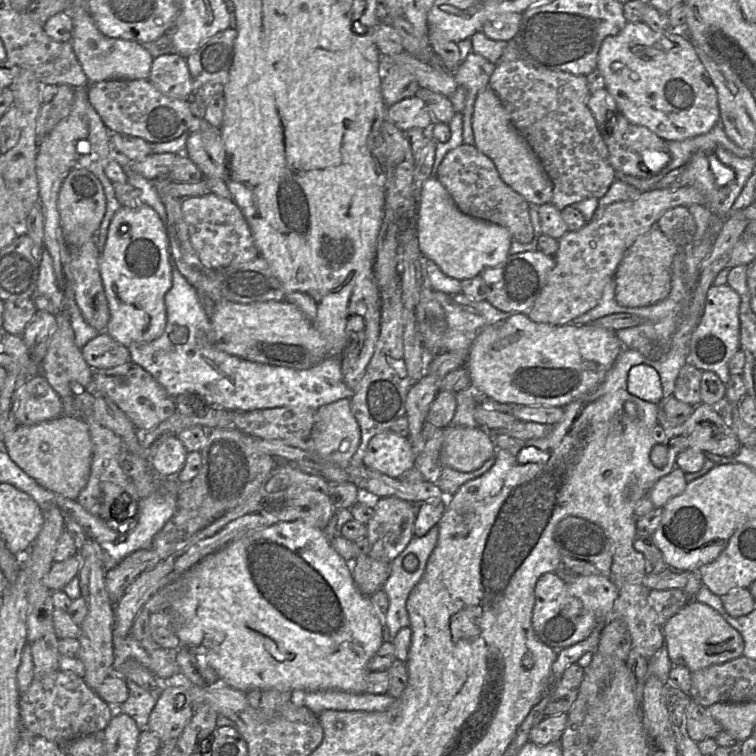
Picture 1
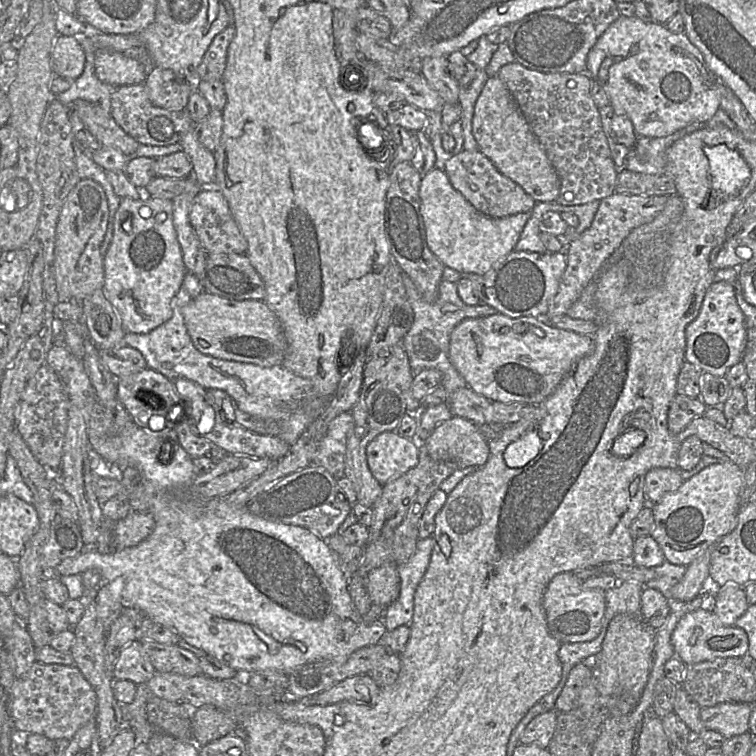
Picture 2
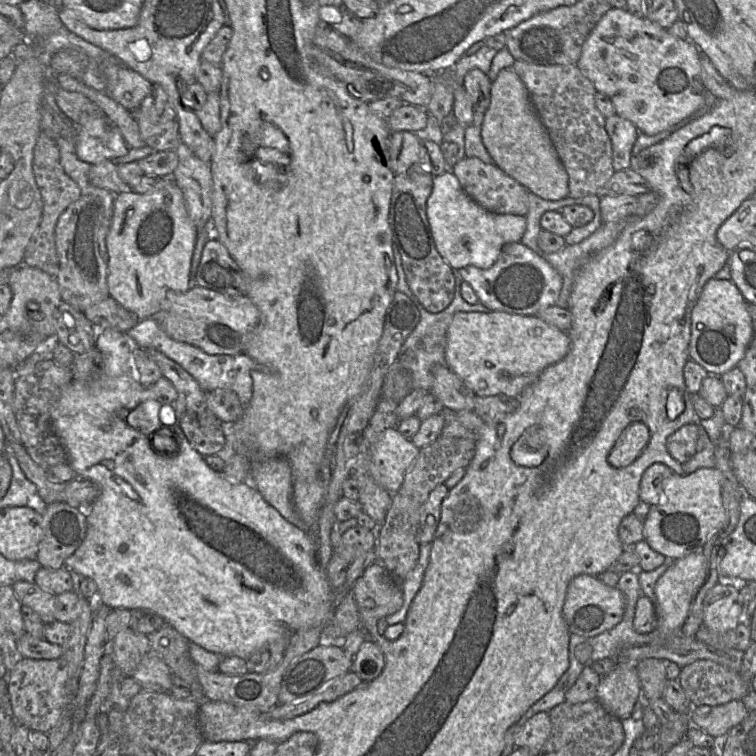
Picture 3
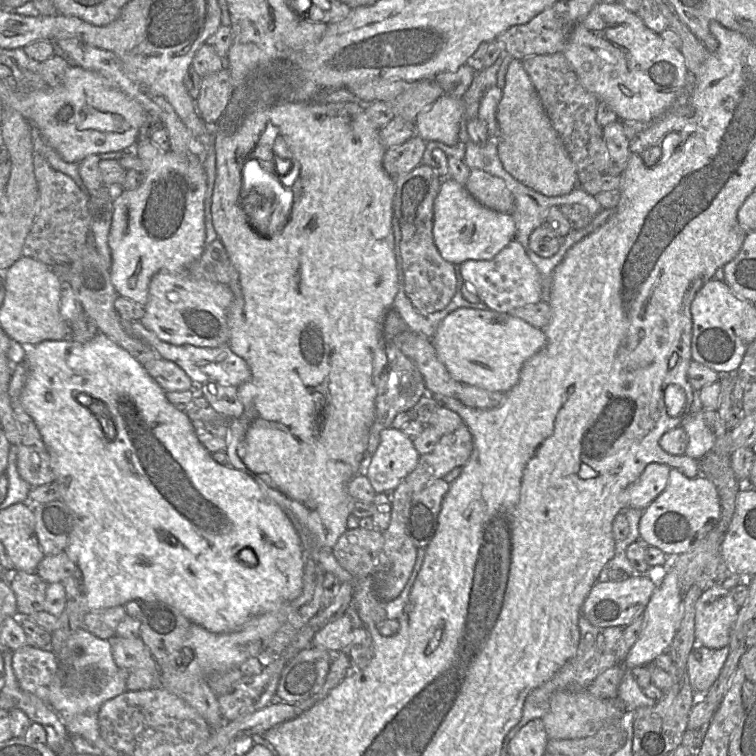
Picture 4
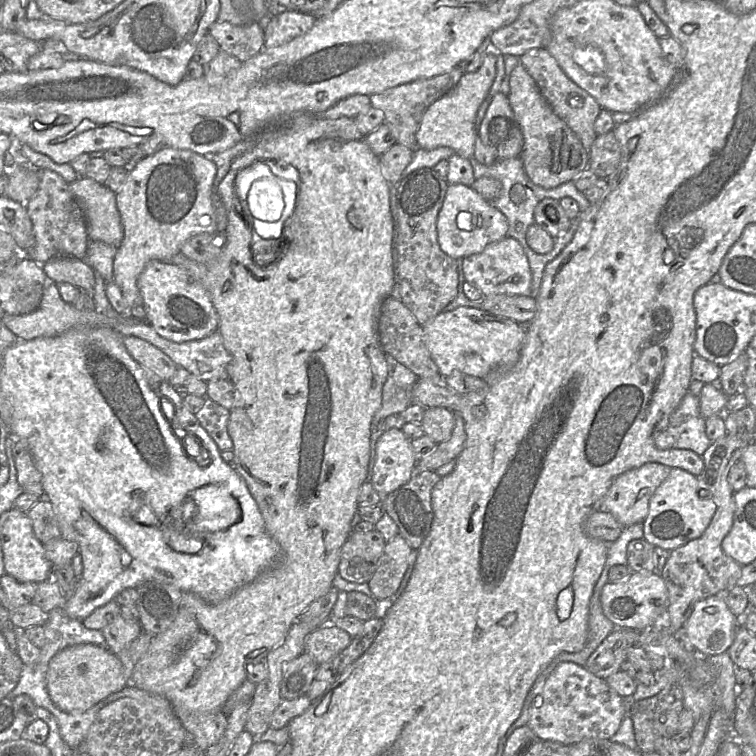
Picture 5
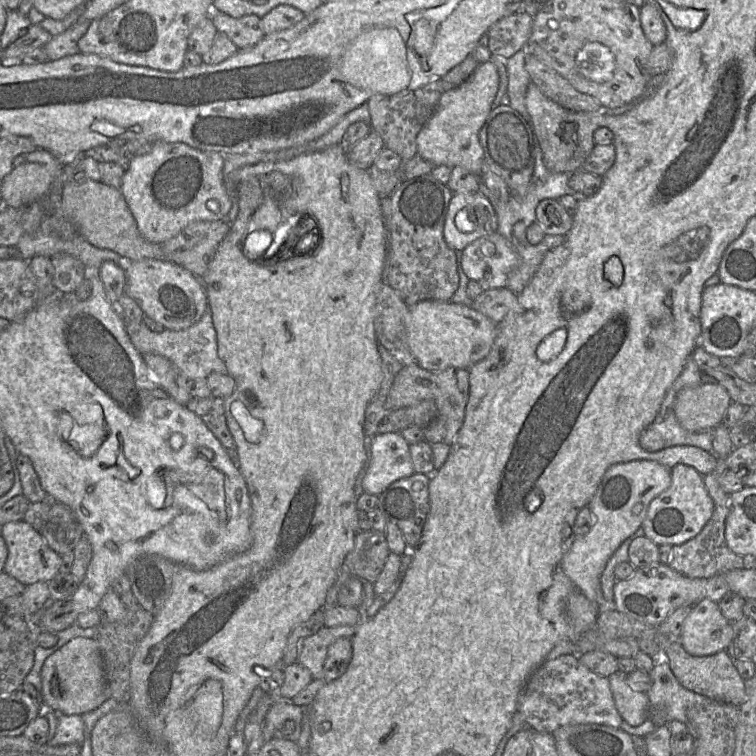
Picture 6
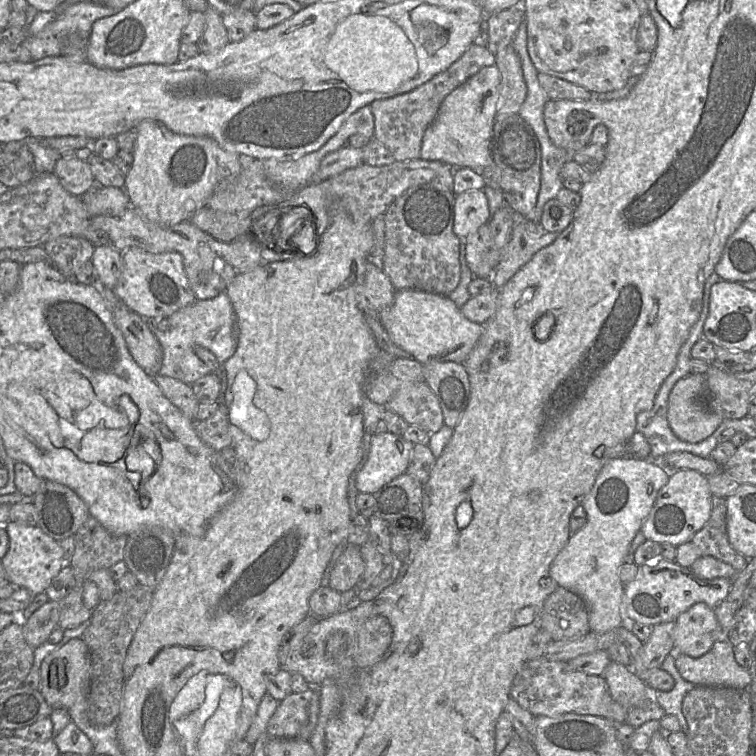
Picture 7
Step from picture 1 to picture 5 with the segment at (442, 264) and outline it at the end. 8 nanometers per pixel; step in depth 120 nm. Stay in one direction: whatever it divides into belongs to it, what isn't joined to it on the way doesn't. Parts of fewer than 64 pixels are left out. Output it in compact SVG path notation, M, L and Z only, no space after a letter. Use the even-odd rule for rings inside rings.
M448 184L442 207L437 216L436 227L437 240L441 250L455 260L480 253L488 244L508 237L508 220L505 215L471 186L464 184ZM462 211L471 214L473 222L471 229L464 230L458 227L457 216Z

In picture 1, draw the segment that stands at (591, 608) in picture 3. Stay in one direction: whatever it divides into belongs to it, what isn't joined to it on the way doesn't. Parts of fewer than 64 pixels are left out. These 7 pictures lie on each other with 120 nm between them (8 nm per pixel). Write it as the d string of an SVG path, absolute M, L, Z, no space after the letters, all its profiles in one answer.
M554 572L539 577L535 584L534 596L533 629L544 644L557 651L583 641L596 626L595 615L586 609L578 598L569 593L567 583Z

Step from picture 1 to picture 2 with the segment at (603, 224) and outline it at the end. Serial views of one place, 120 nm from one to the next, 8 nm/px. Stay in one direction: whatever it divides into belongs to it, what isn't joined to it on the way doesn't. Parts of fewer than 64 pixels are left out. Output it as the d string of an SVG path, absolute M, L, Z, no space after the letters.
M617 192L600 200L600 206L591 226L568 245L564 243L567 266L561 277L559 290L551 301L544 319L550 321L555 316L566 314L624 239L634 229L652 221L664 209L667 200L668 196L642 196Z

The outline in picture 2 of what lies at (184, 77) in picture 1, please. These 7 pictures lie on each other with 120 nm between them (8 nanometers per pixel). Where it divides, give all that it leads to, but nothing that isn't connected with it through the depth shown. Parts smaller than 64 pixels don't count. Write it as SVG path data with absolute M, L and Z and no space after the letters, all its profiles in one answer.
M154 66L146 68L145 86L152 103L171 111L186 109L194 84L178 76L173 70Z

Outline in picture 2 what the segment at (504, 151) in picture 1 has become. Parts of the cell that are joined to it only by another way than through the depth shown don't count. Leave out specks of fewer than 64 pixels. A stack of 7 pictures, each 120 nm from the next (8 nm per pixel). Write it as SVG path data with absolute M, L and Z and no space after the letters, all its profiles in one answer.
M498 76L485 82L474 107L473 135L479 151L506 177L518 184L535 201L556 202L561 182L544 148Z

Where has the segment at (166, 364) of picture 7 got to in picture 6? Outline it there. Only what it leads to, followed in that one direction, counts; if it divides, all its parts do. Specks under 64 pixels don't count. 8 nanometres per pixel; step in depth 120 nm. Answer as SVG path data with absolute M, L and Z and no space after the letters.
M209 309L197 323L184 330L165 329L163 332L153 332L142 321L126 323L126 331L142 356L150 353L161 355L176 365L188 379L207 378L212 372L227 373L225 364L218 355L216 331Z

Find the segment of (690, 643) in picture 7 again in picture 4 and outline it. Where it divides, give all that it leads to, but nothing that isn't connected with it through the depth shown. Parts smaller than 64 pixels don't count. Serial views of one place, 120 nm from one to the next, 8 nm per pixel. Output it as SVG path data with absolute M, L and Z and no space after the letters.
M728 589L703 591L695 605L696 644L711 649L728 646L739 609Z

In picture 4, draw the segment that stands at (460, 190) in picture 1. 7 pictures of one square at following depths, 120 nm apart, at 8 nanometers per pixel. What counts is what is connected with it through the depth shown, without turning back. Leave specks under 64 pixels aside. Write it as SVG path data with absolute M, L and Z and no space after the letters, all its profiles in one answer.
M471 169L465 188L483 206L511 215L514 197L502 178L480 169Z

